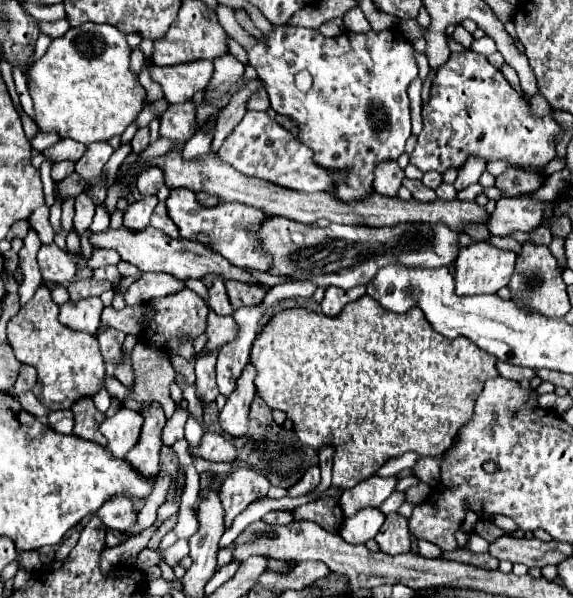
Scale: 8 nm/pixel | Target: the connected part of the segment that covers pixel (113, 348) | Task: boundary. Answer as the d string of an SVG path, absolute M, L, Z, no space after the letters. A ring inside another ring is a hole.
M106 328L106 330L98 332L98 342L100 342L100 350L104 356L104 364L106 364L106 376L114 378L114 372L116 372L120 358L122 358L124 334L120 330Z

